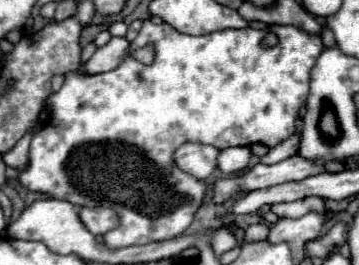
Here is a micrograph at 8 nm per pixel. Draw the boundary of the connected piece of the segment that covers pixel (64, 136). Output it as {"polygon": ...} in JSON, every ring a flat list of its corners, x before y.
{"polygon":[[149,19,143,21,143,27,139,31,139,35,129,43,129,51,135,51,147,43,155,45,155,61,151,65,143,65,139,63,135,57,125,55,123,61,105,73,97,73,97,75,89,75,85,71,75,71,75,73,65,73,65,81,61,85,61,89,57,93,51,93,51,97,47,97,45,107,49,107,49,119,45,121,45,125,41,127,41,131,37,131,31,139,31,149,29,149,29,163,19,171,19,183,21,187,25,187,27,191,35,191,35,193,45,193,49,197,55,199,67,199,73,205,85,205,85,207,93,207,93,205,107,205,111,207,117,215,119,215,119,225,111,231,107,231,103,235,103,243,109,249,117,249,117,247,129,247,129,245,145,245,151,241,163,241,163,239,171,239,181,235,193,221,197,209,201,207,205,193,207,193,207,183,203,179,191,177,189,173,181,171,173,159,175,149,193,141,193,143,207,143,207,145,215,145,217,149,225,149,225,147,233,146,251,146,255,143,267,145,267,147,277,147,279,143,283,143,285,139,289,139,295,133,295,121,299,117,299,109,301,105,305,105,307,101,307,93,309,93,309,71,315,65,319,53,323,51,323,43,319,35,311,35,299,27,293,25,273,25,269,29,271,33,277,35,279,43,275,47,263,47,261,41,265,37,265,31,257,31,257,29,223,29,223,31,213,31,209,35,185,35,179,33,177,29,173,29,167,23,155,25]]}

